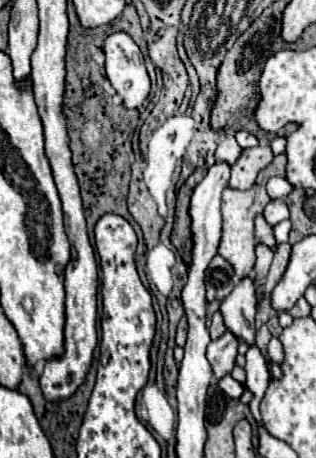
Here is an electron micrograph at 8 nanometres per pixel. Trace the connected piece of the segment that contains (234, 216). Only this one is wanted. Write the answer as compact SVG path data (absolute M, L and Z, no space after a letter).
M276 155L274 161L264 171L260 171L252 189L240 191L240 189L226 187L222 193L222 241L220 241L218 253L234 267L238 277L246 277L254 267L254 261L256 261L256 257L254 257L254 245L256 245L254 217L260 215L264 211L264 207L272 201L266 193L266 181L274 175L286 177L286 155Z

